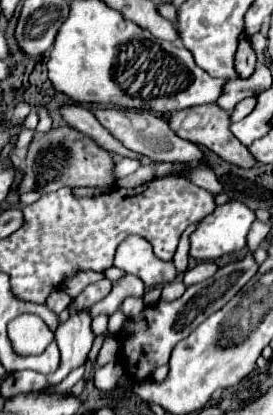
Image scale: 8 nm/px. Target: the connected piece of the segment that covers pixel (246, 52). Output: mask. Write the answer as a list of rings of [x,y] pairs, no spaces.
[[[242,31],[240,41],[238,41],[238,51],[236,51],[236,69],[240,77],[250,77],[254,73],[254,63],[256,63],[256,53],[252,49],[250,39]]]

